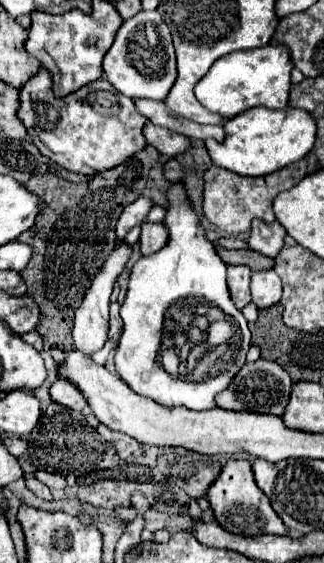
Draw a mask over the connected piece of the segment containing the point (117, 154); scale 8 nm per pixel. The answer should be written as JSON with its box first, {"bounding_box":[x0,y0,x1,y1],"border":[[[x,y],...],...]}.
{"bounding_box":[17,68,147,176],"border":[[[41,68],[21,88],[21,106],[17,114],[41,154],[75,174],[93,176],[115,168],[147,146],[143,138],[147,118],[137,112],[131,98],[119,94],[105,78],[79,88],[75,94],[55,98],[51,90],[51,74]]]}

